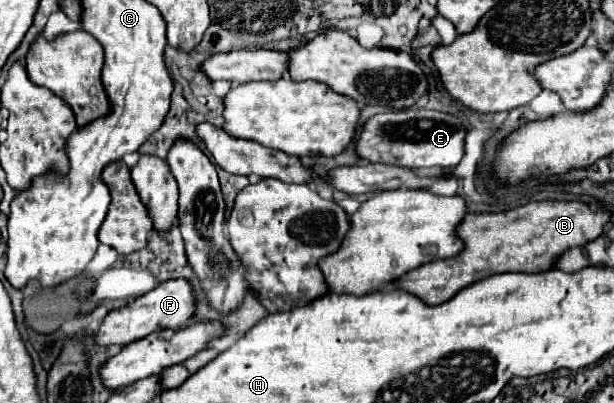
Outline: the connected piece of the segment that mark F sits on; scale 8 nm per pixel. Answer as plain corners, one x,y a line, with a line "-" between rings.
168,280
158,284
154,290
146,292
144,296
138,296
138,300
120,306
116,310
110,310
98,332
92,336
92,340
98,346
126,346
134,340
140,340
152,332
166,330
166,328
182,328
188,318
194,314
194,298
192,298
192,288
186,280

